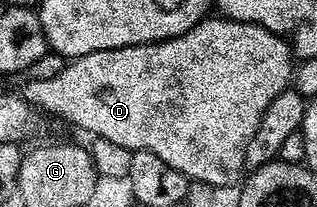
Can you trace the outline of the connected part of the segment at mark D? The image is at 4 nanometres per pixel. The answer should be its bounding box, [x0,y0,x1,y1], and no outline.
[19,19,295,190]

